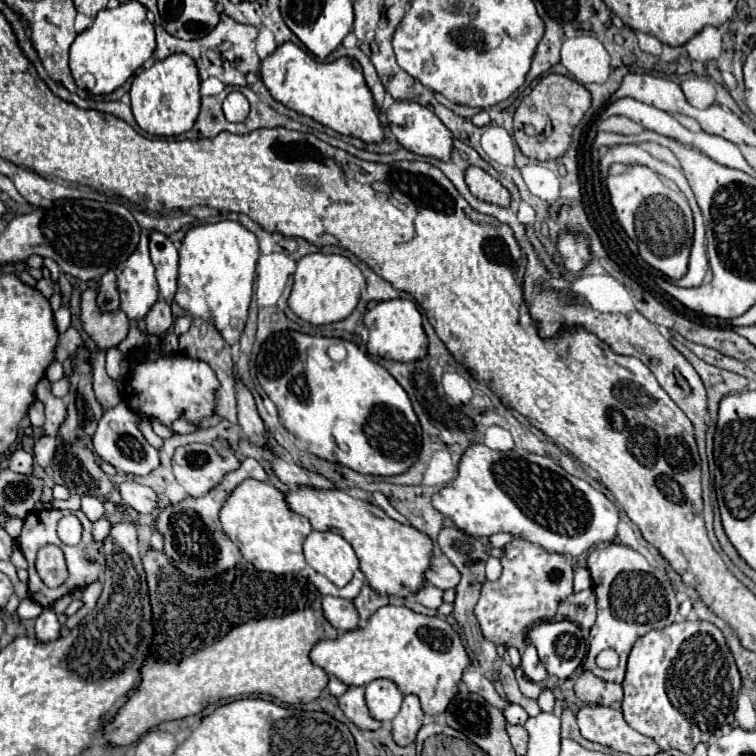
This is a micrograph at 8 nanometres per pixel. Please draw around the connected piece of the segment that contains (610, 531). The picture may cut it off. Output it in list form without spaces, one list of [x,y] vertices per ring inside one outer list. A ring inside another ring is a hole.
[[[483,443],[471,445],[459,459],[457,477],[431,497],[433,507],[449,517],[457,529],[473,537],[489,537],[493,533],[511,533],[519,539],[541,545],[545,551],[561,555],[581,555],[601,541],[615,541],[619,513],[615,505],[587,481],[563,471],[551,457],[535,455],[523,449],[507,453],[493,451]]]

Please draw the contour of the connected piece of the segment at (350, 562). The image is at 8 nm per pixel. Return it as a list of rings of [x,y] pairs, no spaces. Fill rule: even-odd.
[[[311,531],[303,543],[307,563],[337,587],[345,587],[359,569],[353,547],[333,531]]]

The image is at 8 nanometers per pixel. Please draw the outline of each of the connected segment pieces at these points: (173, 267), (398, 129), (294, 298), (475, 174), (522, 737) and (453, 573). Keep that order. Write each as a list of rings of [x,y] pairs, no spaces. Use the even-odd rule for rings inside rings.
[[[159,231],[151,233],[149,249],[151,249],[153,265],[157,269],[157,283],[159,283],[161,299],[171,305],[177,293],[177,261],[179,261],[177,249],[169,241],[169,237]]]
[[[395,101],[389,109],[387,109],[387,125],[391,129],[391,133],[395,135],[395,139],[409,151],[423,155],[423,157],[437,157],[437,159],[447,159],[447,155],[451,155],[451,131],[441,123],[441,119],[429,111],[427,107],[415,103],[415,101]]]
[[[313,253],[297,261],[295,283],[289,295],[289,309],[307,323],[327,325],[347,319],[359,303],[359,295],[365,287],[365,277],[357,265],[343,255]]]
[[[467,167],[465,171],[465,183],[471,189],[471,193],[477,199],[483,199],[487,203],[495,203],[501,207],[507,207],[509,203],[509,191],[497,181],[493,179],[489,173],[485,173],[479,167]]]
[[[509,723],[505,729],[507,729],[507,735],[511,737],[511,745],[515,753],[525,755],[527,753],[527,731],[521,725],[509,725]]]
[[[444,554],[433,555],[431,559],[431,565],[427,571],[425,571],[425,581],[441,591],[445,589],[453,589],[461,575],[457,571],[457,567],[453,565]]]

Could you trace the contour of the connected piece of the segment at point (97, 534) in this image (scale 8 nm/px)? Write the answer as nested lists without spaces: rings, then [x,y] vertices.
[[[101,517],[99,521],[93,523],[93,539],[97,543],[101,543],[107,537],[107,527],[111,527],[111,523],[107,521],[107,517]]]

